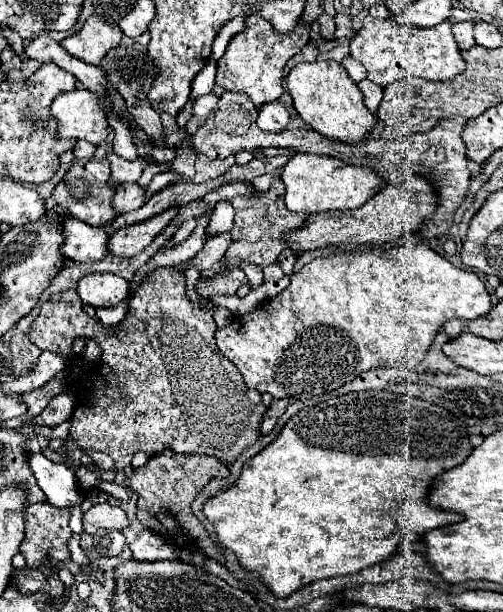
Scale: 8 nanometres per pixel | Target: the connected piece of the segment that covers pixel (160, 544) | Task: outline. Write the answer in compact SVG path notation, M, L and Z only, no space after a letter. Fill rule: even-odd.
M143 529L137 539L129 545L133 559L137 561L161 561L161 559L179 559L177 547L169 545L161 535Z

